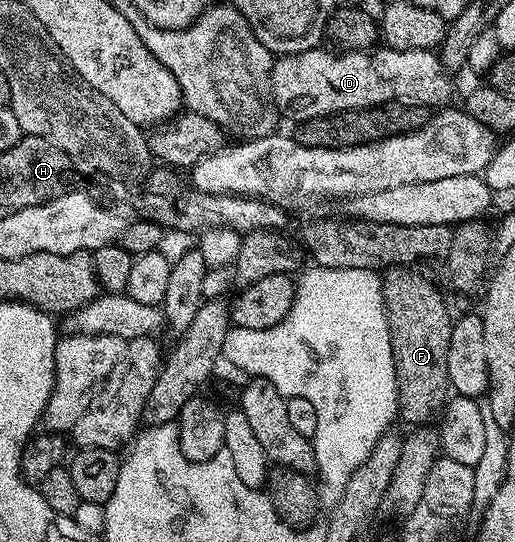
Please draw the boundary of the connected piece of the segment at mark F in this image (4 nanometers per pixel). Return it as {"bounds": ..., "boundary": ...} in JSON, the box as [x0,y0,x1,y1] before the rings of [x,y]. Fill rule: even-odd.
{"bounds":[382,268,454,428],"boundary":[[[392,268],[382,278],[384,311],[388,317],[390,348],[398,384],[398,414],[412,428],[431,423],[443,411],[450,397],[446,348],[450,348],[450,332],[454,321],[454,314],[448,311],[439,288],[416,270],[419,269]]]}

